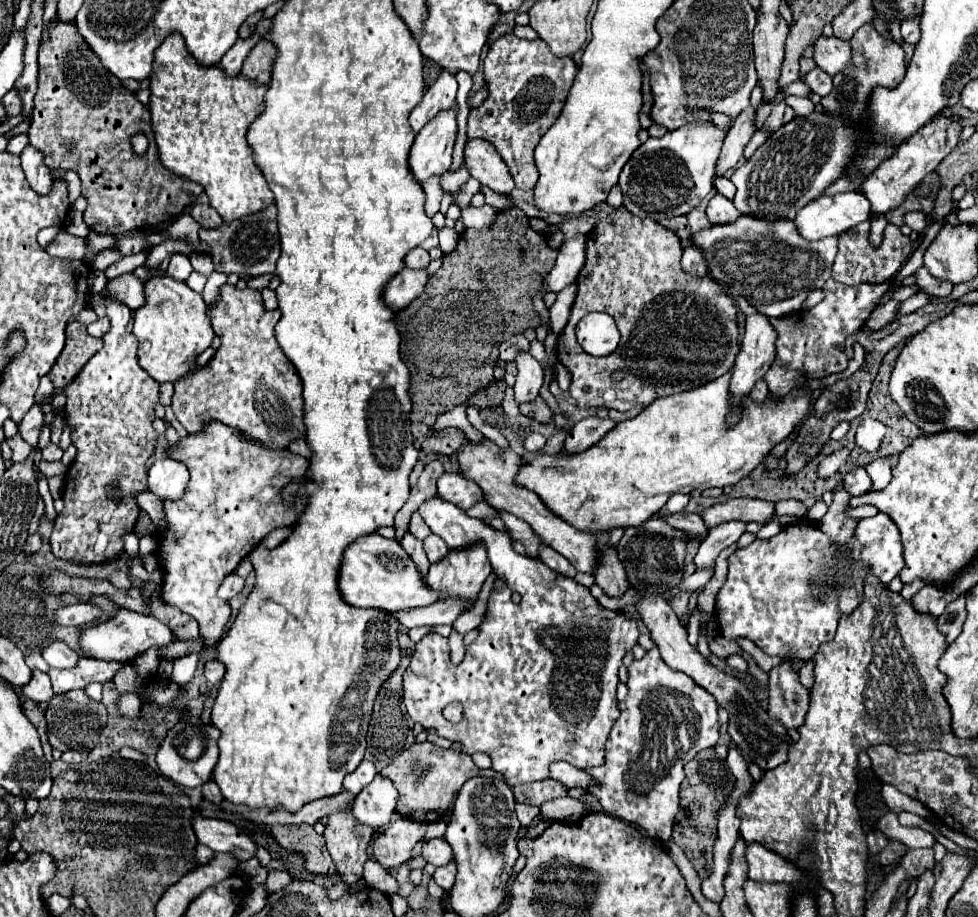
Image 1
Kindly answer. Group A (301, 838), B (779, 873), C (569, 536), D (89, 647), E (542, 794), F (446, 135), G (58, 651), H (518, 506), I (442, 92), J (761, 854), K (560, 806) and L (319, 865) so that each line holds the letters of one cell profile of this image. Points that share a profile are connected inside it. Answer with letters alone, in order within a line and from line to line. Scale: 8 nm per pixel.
A L
B J
C H
D
E
F
G
I
K

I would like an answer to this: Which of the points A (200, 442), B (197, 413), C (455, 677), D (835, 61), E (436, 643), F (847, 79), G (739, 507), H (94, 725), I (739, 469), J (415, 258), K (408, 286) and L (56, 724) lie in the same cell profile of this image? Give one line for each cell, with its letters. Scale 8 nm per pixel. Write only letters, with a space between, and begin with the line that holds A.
A
B
C E
D
F
G
H L
I
J
K

